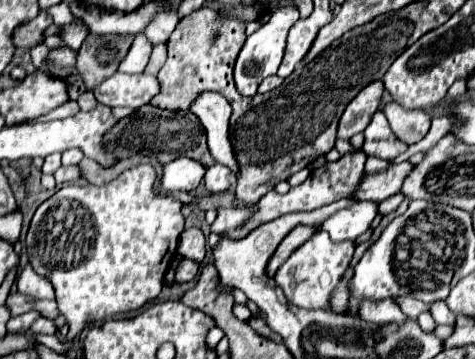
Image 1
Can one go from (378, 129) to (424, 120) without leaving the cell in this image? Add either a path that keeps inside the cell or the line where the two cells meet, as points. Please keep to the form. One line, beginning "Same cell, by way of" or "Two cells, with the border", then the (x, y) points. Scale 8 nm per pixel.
Two cells, with the border (383, 111), (396, 137), (402, 143), (409, 146)

